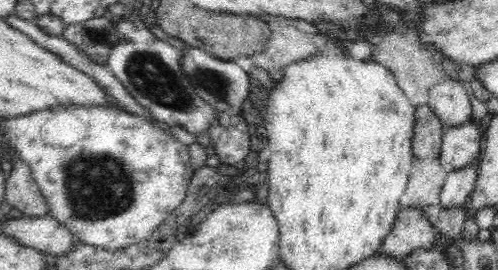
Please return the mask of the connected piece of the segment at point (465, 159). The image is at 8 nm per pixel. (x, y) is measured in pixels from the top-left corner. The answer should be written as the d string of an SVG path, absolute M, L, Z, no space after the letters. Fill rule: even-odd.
M474 123L443 130L440 163L447 172L470 165L480 155L480 130Z

